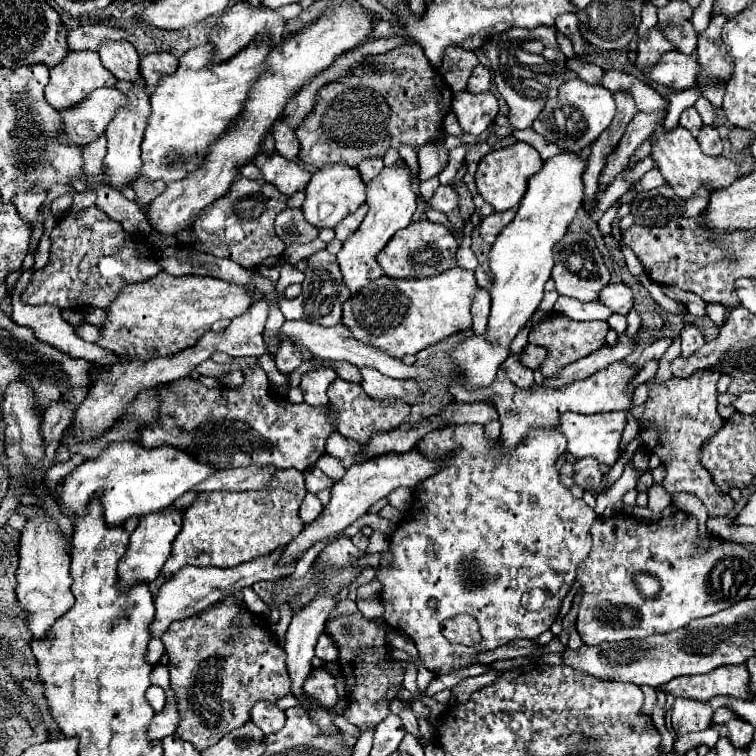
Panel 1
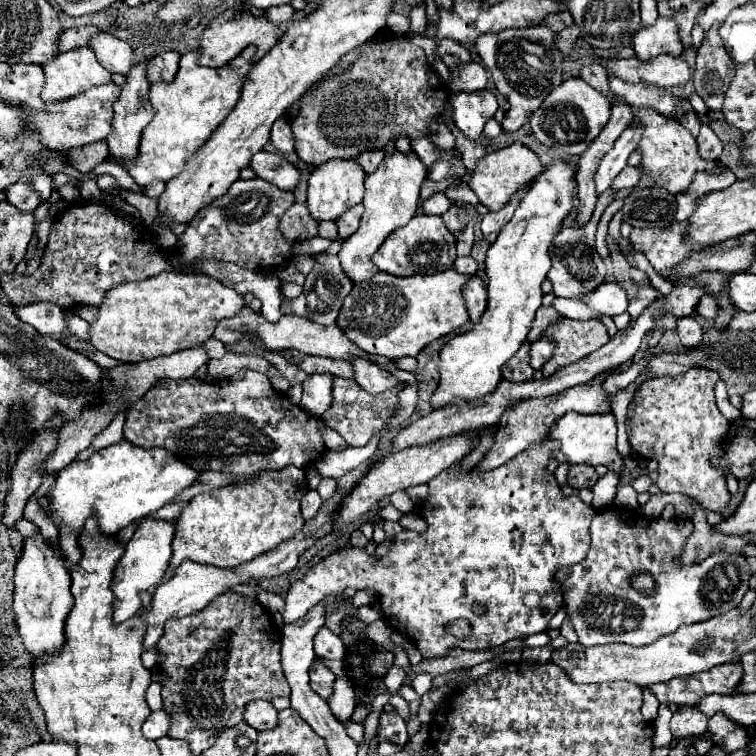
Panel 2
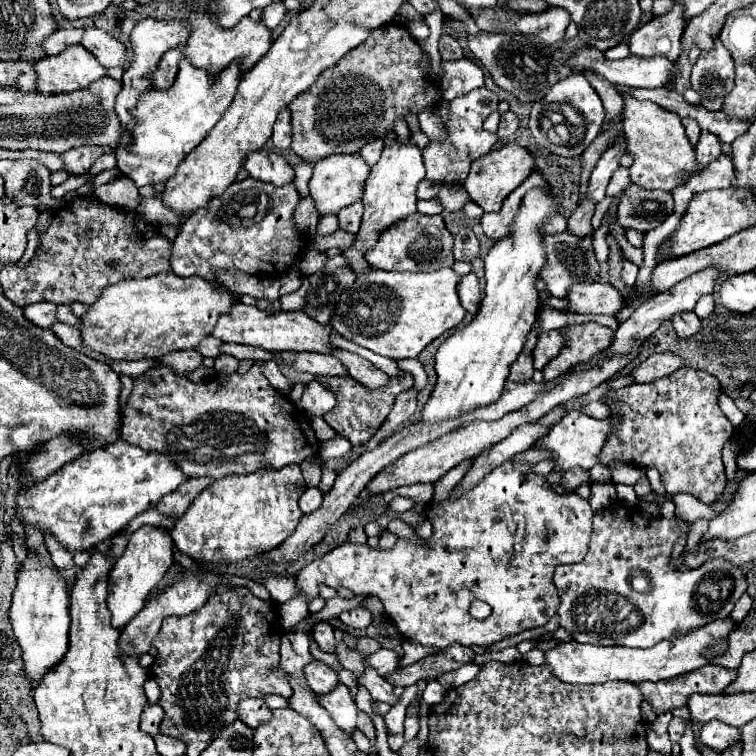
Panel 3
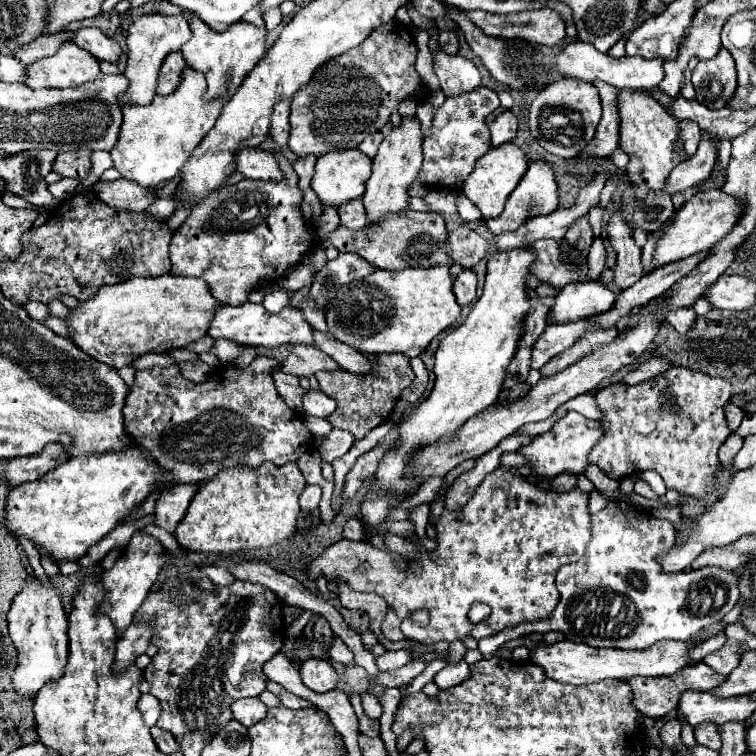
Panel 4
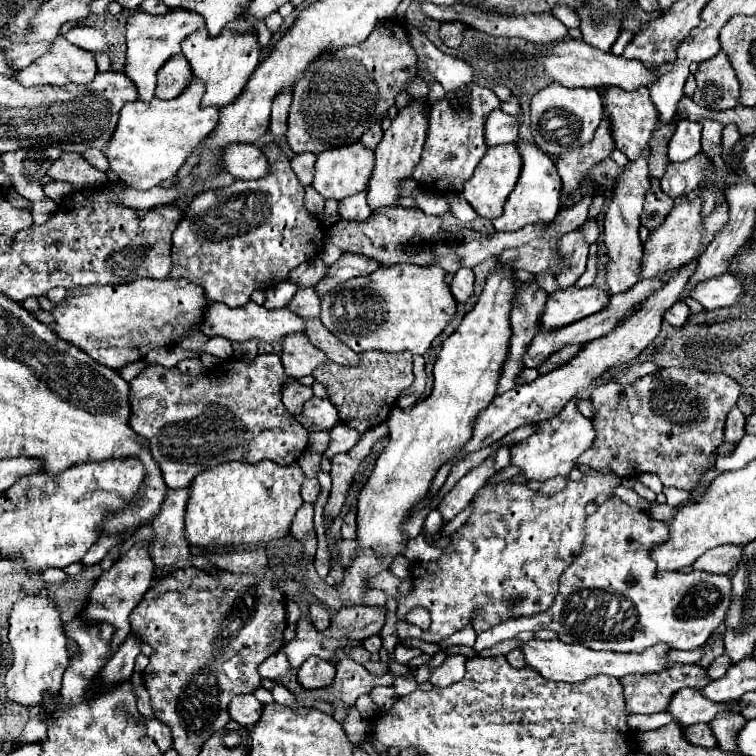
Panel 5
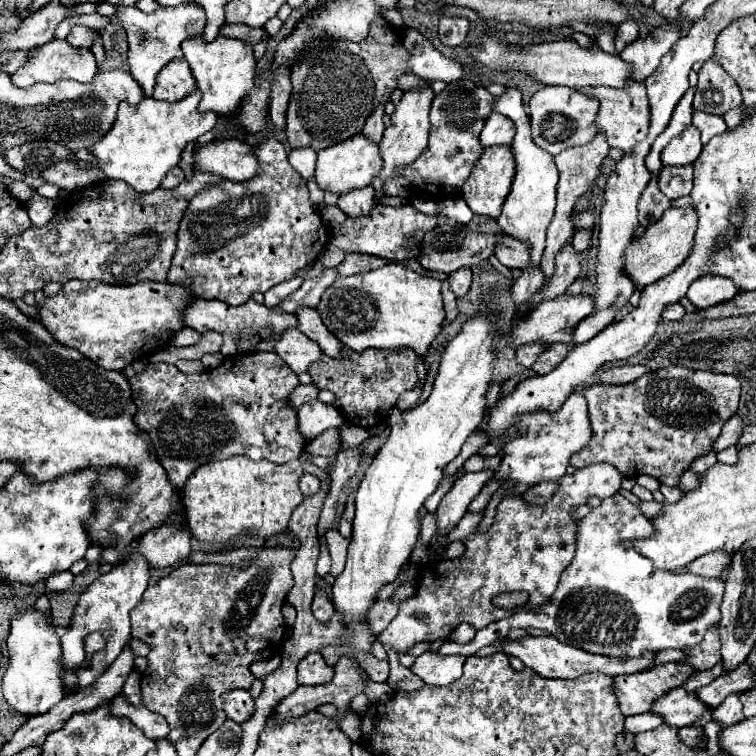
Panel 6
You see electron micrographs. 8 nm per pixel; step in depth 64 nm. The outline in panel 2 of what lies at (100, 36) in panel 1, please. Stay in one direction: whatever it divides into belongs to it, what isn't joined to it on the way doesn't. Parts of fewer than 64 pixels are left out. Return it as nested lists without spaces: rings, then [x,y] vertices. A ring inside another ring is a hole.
[[[82,26],[82,28],[72,28],[72,30],[64,30],[58,40],[56,40],[56,50],[58,52],[66,52],[78,46],[86,46],[90,36],[100,32],[96,26]]]

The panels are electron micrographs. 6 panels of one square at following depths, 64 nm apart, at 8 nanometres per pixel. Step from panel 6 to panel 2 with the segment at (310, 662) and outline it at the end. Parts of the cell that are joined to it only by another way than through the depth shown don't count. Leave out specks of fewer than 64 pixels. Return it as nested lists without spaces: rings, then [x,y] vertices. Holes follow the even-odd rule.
[[[316,660],[312,666],[310,666],[310,686],[312,690],[322,696],[324,700],[332,694],[332,686],[334,686],[334,672],[330,668],[326,668],[322,664],[322,660]]]

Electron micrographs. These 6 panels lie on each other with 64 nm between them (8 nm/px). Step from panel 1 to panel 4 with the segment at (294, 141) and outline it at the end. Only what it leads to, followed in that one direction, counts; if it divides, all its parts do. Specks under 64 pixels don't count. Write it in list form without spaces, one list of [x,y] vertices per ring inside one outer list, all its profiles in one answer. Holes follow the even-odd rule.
[[[282,100],[280,104],[274,106],[270,136],[274,138],[274,142],[276,142],[278,146],[284,146],[284,144],[288,142],[288,132],[290,132],[288,114],[290,114],[290,100]]]

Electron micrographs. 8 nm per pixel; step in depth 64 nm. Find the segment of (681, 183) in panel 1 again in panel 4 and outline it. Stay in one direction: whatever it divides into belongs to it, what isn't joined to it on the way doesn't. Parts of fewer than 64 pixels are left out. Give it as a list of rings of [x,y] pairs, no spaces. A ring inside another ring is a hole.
[[[620,90],[620,148],[630,156],[630,162],[626,166],[626,172],[630,176],[632,182],[636,184],[646,184],[650,186],[652,190],[662,190],[664,186],[664,180],[668,178],[670,170],[682,162],[682,158],[678,154],[672,152],[672,146],[676,142],[676,136],[678,136],[678,120],[668,114],[664,110],[664,106],[660,106],[648,90]]]

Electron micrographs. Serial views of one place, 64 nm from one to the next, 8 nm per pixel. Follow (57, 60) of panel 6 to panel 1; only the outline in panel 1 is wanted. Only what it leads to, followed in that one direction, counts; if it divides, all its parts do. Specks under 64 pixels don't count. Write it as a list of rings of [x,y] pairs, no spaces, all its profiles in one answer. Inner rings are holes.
[[[70,52],[62,62],[50,68],[50,82],[44,98],[52,108],[68,108],[84,100],[94,88],[114,86],[116,78],[106,70],[98,52]]]

